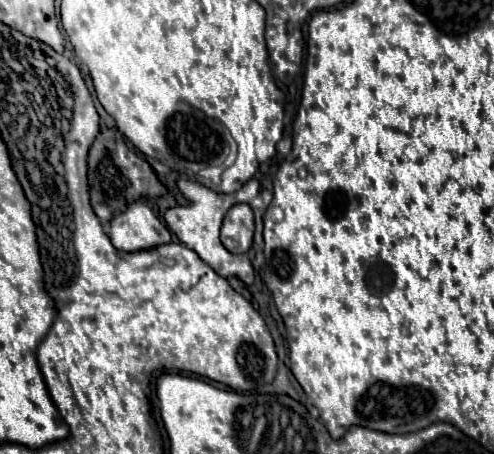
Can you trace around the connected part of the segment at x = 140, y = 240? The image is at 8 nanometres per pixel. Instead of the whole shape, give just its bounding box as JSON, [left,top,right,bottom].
[109,203,171,253]

